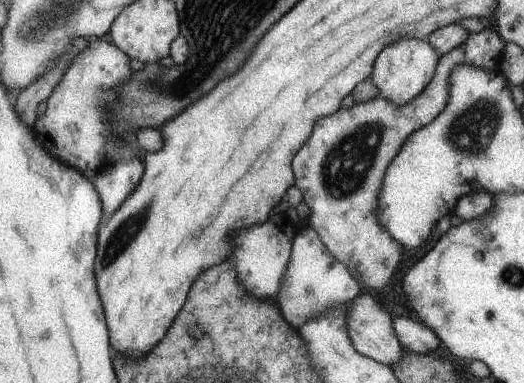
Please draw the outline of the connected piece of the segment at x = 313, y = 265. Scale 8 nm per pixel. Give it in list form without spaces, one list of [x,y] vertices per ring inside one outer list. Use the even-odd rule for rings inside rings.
[[[307,225],[293,235],[293,257],[289,258],[289,267],[285,271],[283,291],[279,295],[281,315],[293,328],[304,326],[305,323],[329,311],[331,307],[341,307],[351,302],[361,289],[356,278],[345,267],[344,263],[335,259],[324,243],[321,243],[317,232]]]

